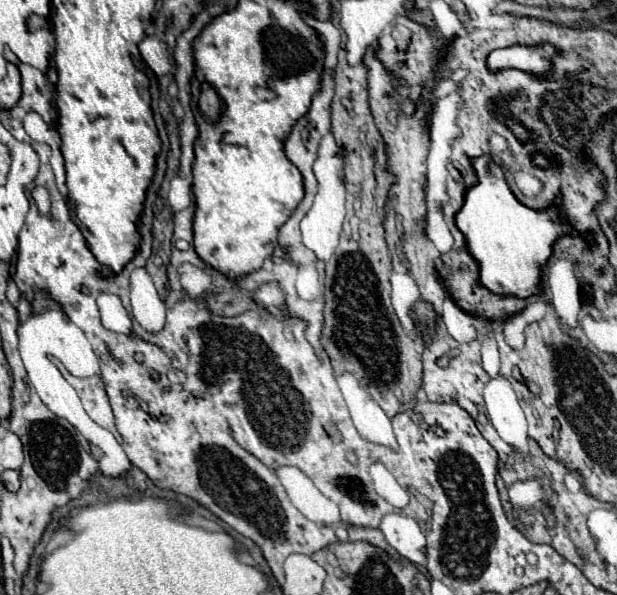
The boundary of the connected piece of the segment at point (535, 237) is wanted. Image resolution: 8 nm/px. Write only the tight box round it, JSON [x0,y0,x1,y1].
[455,155,595,297]

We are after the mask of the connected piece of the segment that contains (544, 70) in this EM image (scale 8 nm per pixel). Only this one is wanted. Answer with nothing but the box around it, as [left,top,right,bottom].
[485,43,559,81]

